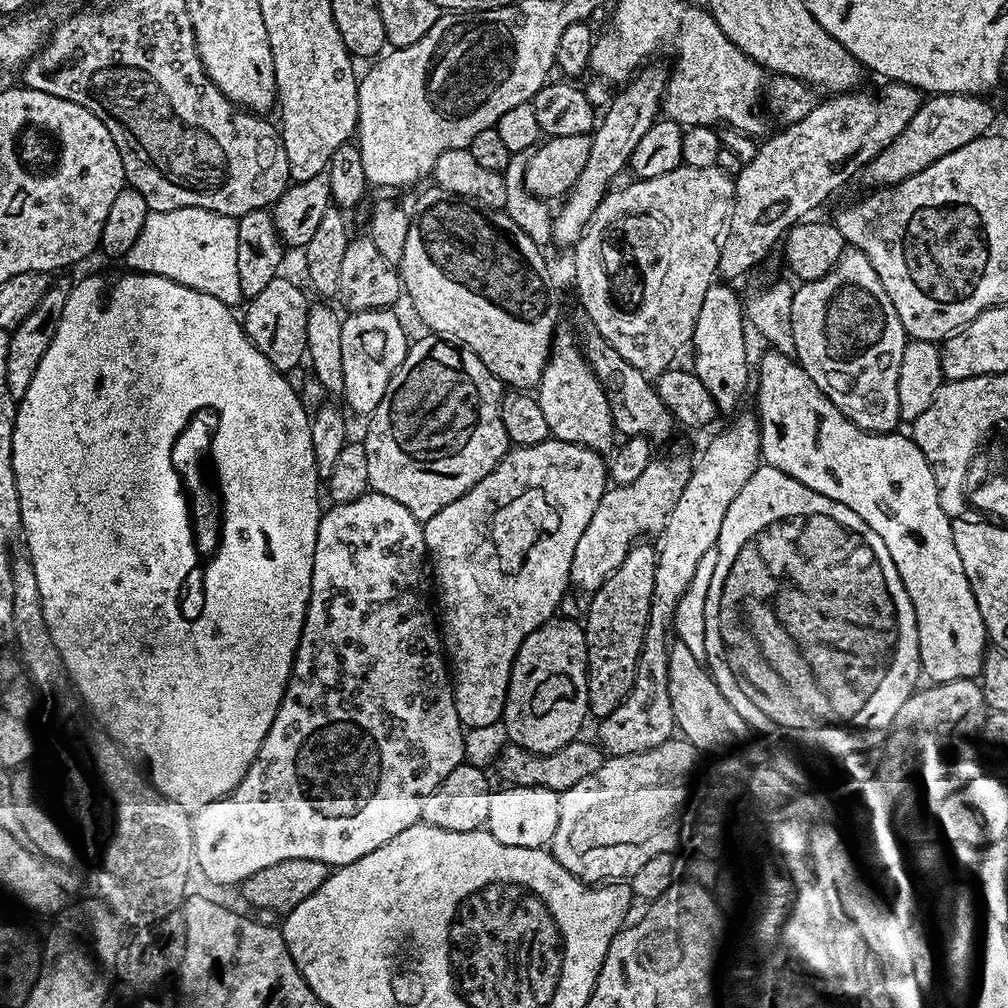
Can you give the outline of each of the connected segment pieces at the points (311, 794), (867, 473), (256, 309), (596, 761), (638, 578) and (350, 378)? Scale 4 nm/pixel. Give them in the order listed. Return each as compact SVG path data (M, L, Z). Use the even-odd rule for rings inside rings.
M374 491L365 492L362 498L354 498L354 502L332 504L321 515L318 526L318 538L314 550L314 566L312 567L312 585L308 609L304 615L304 625L300 641L296 647L296 661L292 664L292 673L284 691L282 702L274 714L274 722L262 738L262 746L250 762L250 770L238 782L238 786L229 796L210 802L192 817L192 859L195 867L212 884L233 884L239 886L246 878L258 874L258 870L266 870L266 866L274 866L274 862L286 862L306 858L317 860L329 866L339 866L358 862L362 854L370 854L370 850L378 850L390 838L402 834L410 826L421 823L422 806L426 806L426 798L434 794L434 790L458 765L465 763L464 734L465 727L460 723L456 709L456 693L450 679L450 665L446 659L446 649L442 643L442 632L438 627L437 617L428 609L424 601L424 568L426 572L426 549L424 546L424 525L406 510L406 506L394 502L394 498L386 498L386 494Z
M775 350L765 353L760 360L760 385L756 388L760 397L755 405L760 421L760 455L763 463L790 474L818 494L845 504L854 510L854 514L858 514L858 518L862 518L862 522L866 522L866 526L870 526L870 530L874 530L874 534L878 534L878 538L882 538L882 542L886 542L886 550L890 550L890 558L894 558L894 566L898 566L902 586L906 586L916 611L923 675L938 684L976 680L990 641L978 602L974 602L966 570L962 570L962 558L958 558L958 550L954 550L952 520L940 505L940 490L932 465L922 450L918 450L911 435L900 436L899 431L868 432L858 427L836 409L834 402L830 402L828 395L793 357Z
M284 274L276 276L274 282L269 282L257 296L253 296L247 301L248 309L245 310L244 316L242 312L244 333L248 335L250 342L279 372L283 373L297 371L301 367L300 360L302 364L302 361L305 359L308 351L306 318L308 317L308 309L310 307L309 293L307 291L304 293L294 281L287 280L286 276Z
M577 738L567 743L566 746L550 753L539 753L526 750L517 744L508 743L494 761L499 776L503 783L520 788L544 788L555 792L565 792L582 778L594 774L595 770L603 764L604 754L597 743Z
M637 542L626 554L622 566L606 578L597 592L591 593L588 604L588 617L582 620L584 641L588 651L588 710L596 718L609 716L630 694L640 661L640 651L644 645L644 635L648 629L648 615L654 594L654 574L656 573L657 549L648 542Z
M379 308L365 312L353 312L342 320L342 370L344 371L342 398L347 406L356 414L366 418L377 409L382 395L386 392L390 378L402 366L402 358L406 358L410 336L404 333L404 324L395 316L395 311Z

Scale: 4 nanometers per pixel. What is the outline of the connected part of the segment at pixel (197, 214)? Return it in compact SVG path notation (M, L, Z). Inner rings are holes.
M183 208L169 212L149 212L146 226L142 226L142 234L134 246L122 257L123 263L133 272L145 272L162 278L170 278L182 286L190 286L202 294L210 294L218 298L226 307L235 309L236 303L245 299L242 286L238 283L238 226L237 217L223 216L201 208Z

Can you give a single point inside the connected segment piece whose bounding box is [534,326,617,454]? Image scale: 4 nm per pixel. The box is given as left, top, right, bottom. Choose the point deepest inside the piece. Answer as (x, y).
(576, 409)

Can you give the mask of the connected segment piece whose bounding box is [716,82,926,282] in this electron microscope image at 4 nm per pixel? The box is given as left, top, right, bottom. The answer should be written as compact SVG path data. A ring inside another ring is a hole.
M888 82L877 92L867 96L864 90L853 90L829 95L828 100L821 99L806 118L798 122L781 127L781 132L763 141L756 149L754 162L743 165L739 174L734 178L736 182L736 205L732 211L732 221L724 239L724 245L718 258L716 271L719 279L724 282L735 281L735 276L744 276L755 264L760 264L772 252L772 247L783 241L788 229L801 223L819 204L824 204L852 175L859 173L872 159L906 126L914 114L924 105L926 96L919 88L909 84Z

